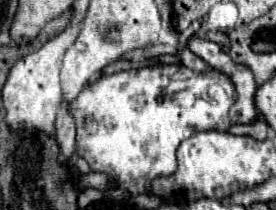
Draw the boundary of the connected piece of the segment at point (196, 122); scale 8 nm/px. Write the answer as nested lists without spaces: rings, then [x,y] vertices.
[[[154,64],[140,70],[100,76],[70,104],[70,114],[74,116],[78,128],[76,152],[90,164],[94,172],[108,174],[118,188],[128,190],[130,194],[144,194],[150,192],[154,178],[170,176],[176,170],[176,148],[184,138],[190,138],[194,132],[202,130],[226,132],[232,126],[228,118],[232,102],[234,84],[218,70],[196,74],[182,64]]]

